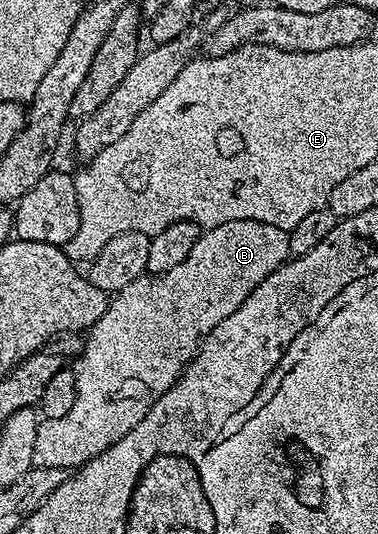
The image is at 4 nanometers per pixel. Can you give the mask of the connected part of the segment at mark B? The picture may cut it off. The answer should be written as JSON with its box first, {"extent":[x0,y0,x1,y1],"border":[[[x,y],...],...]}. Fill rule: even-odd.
{"extent":[33,219,290,471],"border":[[[235,219],[231,223],[223,223],[214,229],[204,230],[201,238],[195,243],[195,247],[191,247],[187,259],[183,259],[183,263],[178,263],[176,267],[171,267],[171,271],[141,276],[134,282],[127,284],[127,287],[113,293],[107,311],[103,311],[103,319],[99,319],[99,323],[95,323],[87,330],[81,351],[77,354],[75,364],[72,366],[75,375],[75,403],[72,404],[71,411],[63,416],[63,419],[42,420],[37,426],[35,455],[33,456],[34,466],[59,467],[60,469],[76,471],[91,459],[95,459],[95,455],[107,451],[107,447],[119,443],[119,439],[123,439],[123,435],[127,435],[127,431],[134,429],[139,423],[139,419],[143,419],[143,415],[147,415],[147,411],[151,411],[153,404],[181,378],[181,372],[189,366],[190,359],[197,353],[201,339],[207,336],[219,323],[223,323],[223,319],[227,319],[227,315],[235,312],[247,299],[247,295],[251,295],[251,291],[255,291],[255,287],[259,287],[259,283],[263,283],[263,279],[267,279],[267,275],[274,273],[279,266],[284,265],[288,260],[290,260],[289,234],[286,230],[275,227],[271,223],[259,223],[255,219]]]}

